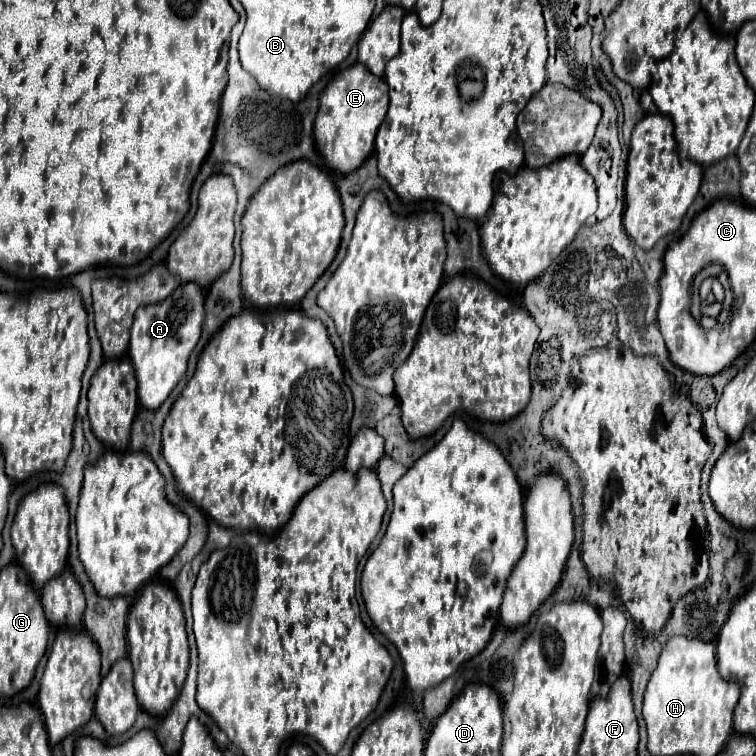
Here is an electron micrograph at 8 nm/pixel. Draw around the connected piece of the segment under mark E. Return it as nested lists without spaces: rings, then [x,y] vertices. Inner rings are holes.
[[[356,63],[334,77],[322,91],[318,115],[314,119],[314,139],[318,153],[330,169],[348,175],[356,171],[372,153],[376,131],[388,111],[388,85],[382,77],[372,75],[362,63]]]

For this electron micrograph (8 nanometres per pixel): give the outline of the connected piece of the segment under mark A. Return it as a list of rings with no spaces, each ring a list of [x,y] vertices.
[[[196,283],[178,287],[162,303],[138,309],[134,325],[130,327],[128,357],[136,373],[138,401],[142,407],[154,411],[168,399],[176,383],[186,373],[186,363],[200,339],[202,323],[204,323],[204,291]]]

